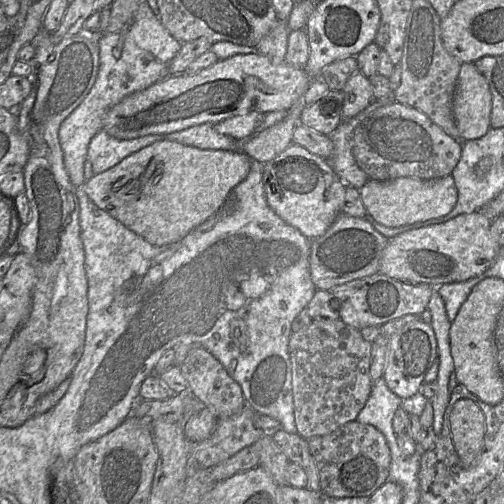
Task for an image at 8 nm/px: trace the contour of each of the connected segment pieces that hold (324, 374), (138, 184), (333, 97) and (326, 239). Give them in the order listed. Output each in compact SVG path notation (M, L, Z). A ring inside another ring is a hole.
M340 319L323 322L312 320L308 327L292 332L289 352L297 433L309 440L317 436L328 435L341 426L356 421L372 390L370 376L372 343L363 338L361 331L345 324Z
M161 140L140 149L114 167L86 180L84 189L98 208L109 213L126 228L154 246L167 246L180 241L220 211L233 189L249 174L251 163L252 159L240 150L201 149L171 140Z
M329 89L320 99L306 105L300 123L323 135L330 135L343 121L344 94Z
M341 213L323 236L311 240L312 282L317 290L330 291L338 285L379 273L382 252L388 242L389 238L379 233L368 219Z

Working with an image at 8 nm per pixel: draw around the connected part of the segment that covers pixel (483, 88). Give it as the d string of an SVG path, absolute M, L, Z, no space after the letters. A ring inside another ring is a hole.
M473 62L461 63L452 102L460 141L483 137L490 129L492 96L485 77Z

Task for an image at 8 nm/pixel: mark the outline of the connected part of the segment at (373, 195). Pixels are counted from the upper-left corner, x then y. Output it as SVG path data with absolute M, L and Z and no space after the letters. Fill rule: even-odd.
M452 175L435 179L402 177L393 180L369 180L360 190L367 212L383 226L395 228L441 218L452 211L458 190Z

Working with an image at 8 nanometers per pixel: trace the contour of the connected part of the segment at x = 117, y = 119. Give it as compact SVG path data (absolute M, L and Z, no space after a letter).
M260 53L234 55L195 74L170 75L126 96L109 109L102 129L117 139L128 140L215 124L251 111L287 111L305 94L311 82L304 68L293 67L286 61L274 64Z

